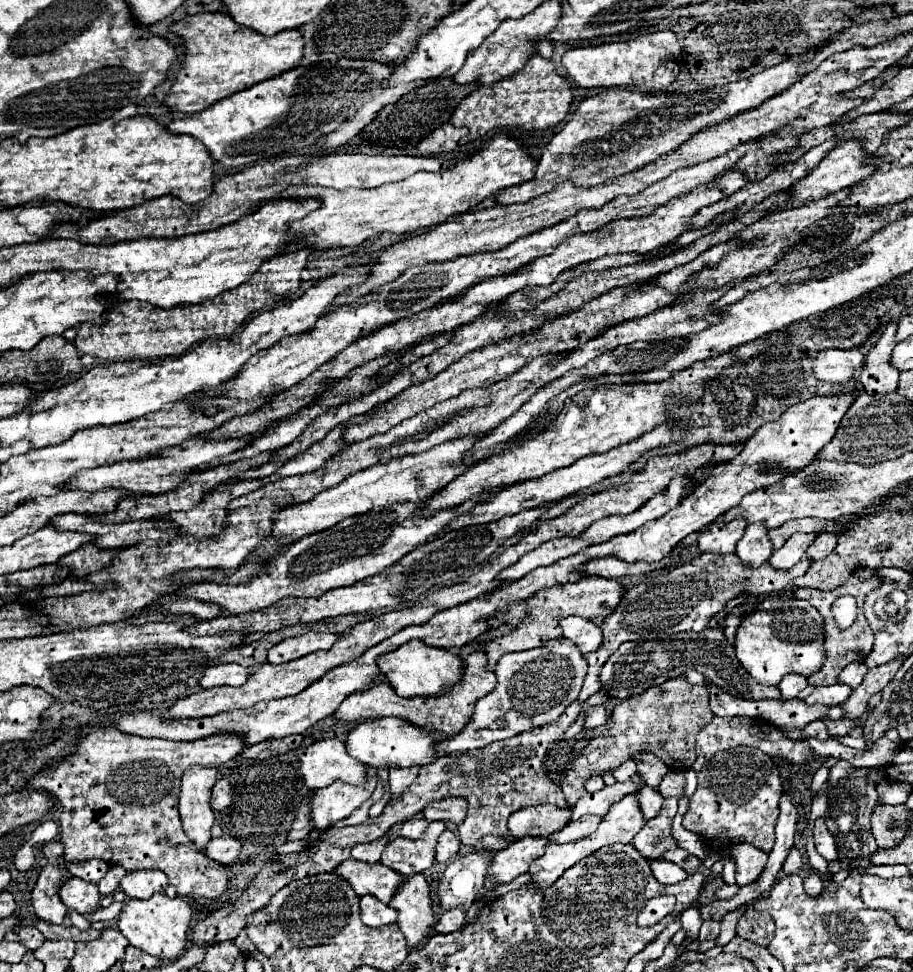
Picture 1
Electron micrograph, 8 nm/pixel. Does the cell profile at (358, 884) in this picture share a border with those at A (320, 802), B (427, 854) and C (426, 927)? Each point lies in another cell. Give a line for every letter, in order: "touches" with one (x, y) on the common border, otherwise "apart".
A: apart
B: touches (392, 869)
C: touches (397, 890)

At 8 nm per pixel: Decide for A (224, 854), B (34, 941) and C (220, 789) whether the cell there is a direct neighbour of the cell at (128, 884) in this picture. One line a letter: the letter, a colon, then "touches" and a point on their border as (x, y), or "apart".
A: apart
B: apart
C: apart

